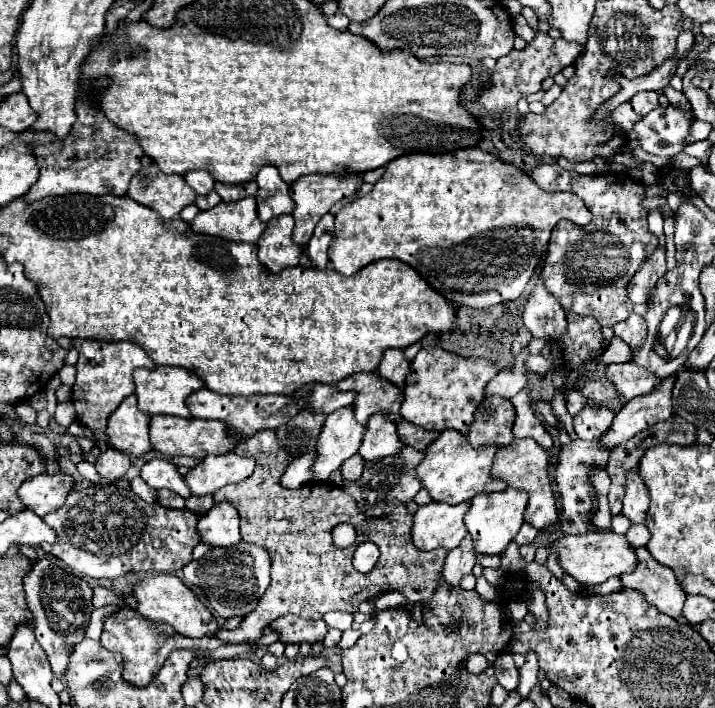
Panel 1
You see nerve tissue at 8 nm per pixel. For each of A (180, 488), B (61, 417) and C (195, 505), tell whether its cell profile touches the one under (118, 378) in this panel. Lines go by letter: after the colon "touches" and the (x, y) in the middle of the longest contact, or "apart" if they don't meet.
A: apart
B: touches (74, 409)
C: apart

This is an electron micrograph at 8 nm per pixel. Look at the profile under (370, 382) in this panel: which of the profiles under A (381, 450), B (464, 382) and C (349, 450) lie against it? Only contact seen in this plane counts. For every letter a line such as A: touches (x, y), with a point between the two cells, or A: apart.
A: touches (380, 411)
B: touches (403, 401)
C: touches (356, 416)

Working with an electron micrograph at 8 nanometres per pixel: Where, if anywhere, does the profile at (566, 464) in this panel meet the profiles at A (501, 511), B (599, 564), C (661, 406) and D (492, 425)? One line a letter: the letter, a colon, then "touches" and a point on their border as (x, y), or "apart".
A: apart
B: touches (575, 534)
C: touches (604, 446)
D: apart

